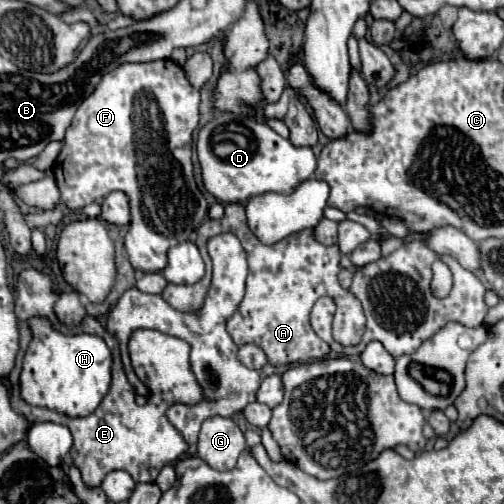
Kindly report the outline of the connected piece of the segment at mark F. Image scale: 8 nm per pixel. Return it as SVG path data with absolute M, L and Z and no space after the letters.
M160 59L160 61L148 61L148 63L122 63L118 65L116 69L108 71L100 83L96 85L96 89L80 103L74 119L72 119L72 125L68 127L66 131L66 137L64 137L64 147L54 163L54 175L58 179L58 189L60 189L60 195L62 195L62 201L74 209L78 207L78 197L106 197L110 191L124 191L126 195L130 197L144 197L144 207L142 203L136 203L134 199L134 207L132 207L132 221L130 221L130 229L124 237L124 249L128 253L128 259L130 259L130 265L136 269L136 271L144 271L144 273L160 273L164 271L164 267L168 265L168 249L186 241L190 237L190 233L204 221L204 217L208 215L208 203L204 199L204 195L200 193L200 189L196 187L196 181L194 181L194 173L192 173L192 133L194 129L198 127L198 105L200 105L200 93L198 89L194 89L190 85L190 81L186 79L186 73L180 65L176 65L172 59Z

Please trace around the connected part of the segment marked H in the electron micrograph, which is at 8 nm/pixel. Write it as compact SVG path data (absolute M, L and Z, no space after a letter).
M52 325L32 327L32 341L22 367L22 399L30 405L42 405L70 417L90 415L110 389L112 355L106 343L96 335L66 337L52 329Z

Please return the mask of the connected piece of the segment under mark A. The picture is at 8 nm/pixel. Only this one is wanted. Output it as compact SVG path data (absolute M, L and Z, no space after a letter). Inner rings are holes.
M226 203L226 213L222 219L212 221L206 219L198 227L198 239L196 245L202 253L202 259L206 263L206 275L194 283L194 285L168 285L162 293L164 301L170 303L174 309L182 313L198 313L204 305L204 297L210 287L212 271L210 271L210 255L206 251L206 243L210 237L220 233L232 233L242 241L242 247L248 257L248 279L246 279L246 293L242 303L238 305L236 313L228 319L226 329L236 345L244 343L256 343L264 349L270 365L294 365L294 363L306 363L306 361L320 361L330 353L328 343L324 343L314 329L310 327L310 309L316 303L318 297L328 295L336 301L336 315L334 315L334 339L348 347L358 345L366 327L366 317L360 305L360 301L348 291L342 289L338 283L338 261L342 257L340 249L336 245L326 247L316 241L314 231L298 231L296 235L288 235L286 239L264 245L258 241L258 237L248 229L246 213L242 203ZM294 261L306 261L310 265L300 265L294 269ZM274 289L274 291L272 291ZM254 327L254 329L252 329Z

